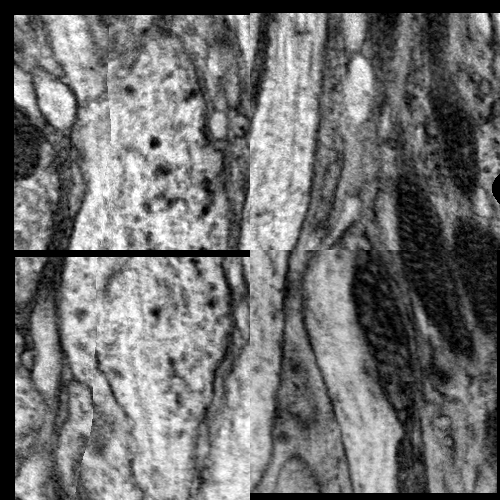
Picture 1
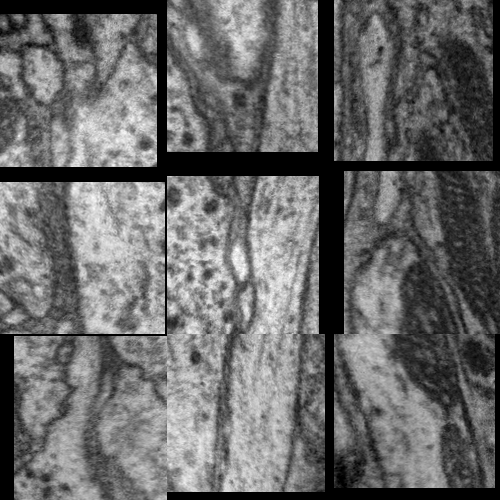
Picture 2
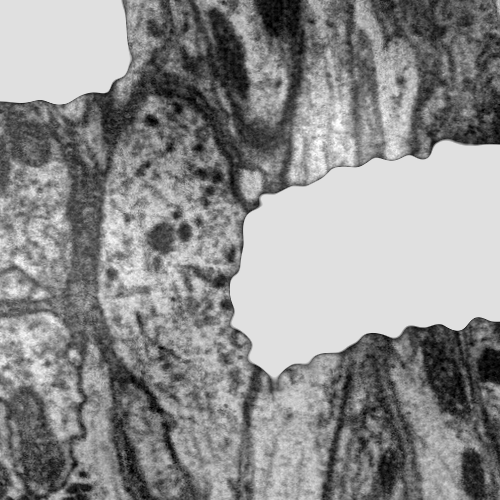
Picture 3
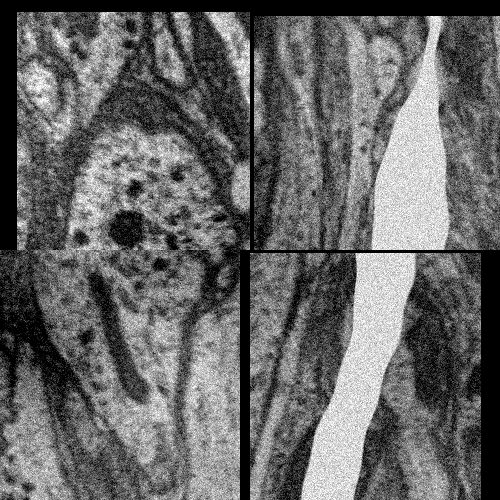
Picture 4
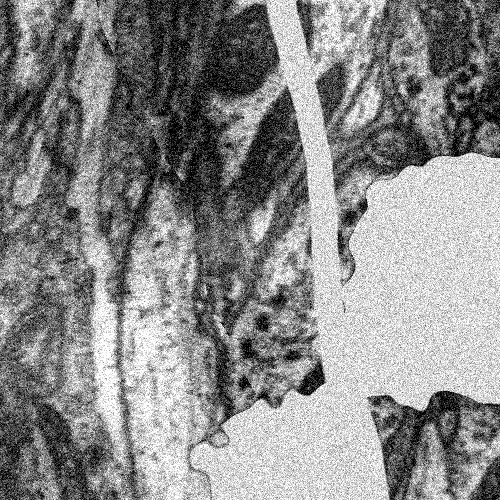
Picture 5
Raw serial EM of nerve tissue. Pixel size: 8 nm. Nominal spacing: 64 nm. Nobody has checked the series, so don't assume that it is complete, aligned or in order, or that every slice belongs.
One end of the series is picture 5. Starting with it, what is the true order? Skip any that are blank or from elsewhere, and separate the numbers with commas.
5, 4, 3, 2, 1

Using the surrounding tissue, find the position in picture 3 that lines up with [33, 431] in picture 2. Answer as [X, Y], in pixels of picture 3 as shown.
[66, 447]

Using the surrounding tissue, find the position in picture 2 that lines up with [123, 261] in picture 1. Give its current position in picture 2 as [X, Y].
[144, 286]

